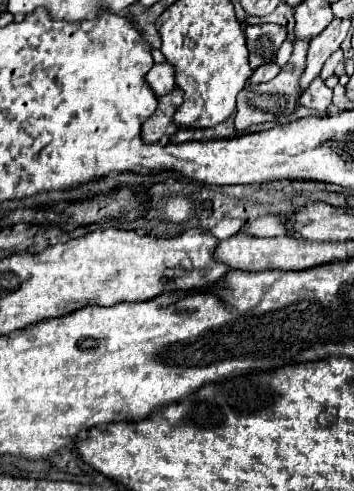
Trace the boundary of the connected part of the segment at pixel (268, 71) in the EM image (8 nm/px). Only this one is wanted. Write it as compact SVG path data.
M275 62L263 64L263 66L259 66L259 68L253 72L253 76L249 78L249 84L263 84L263 82L269 82L269 80L273 80L277 74L279 74L279 66L277 66Z

